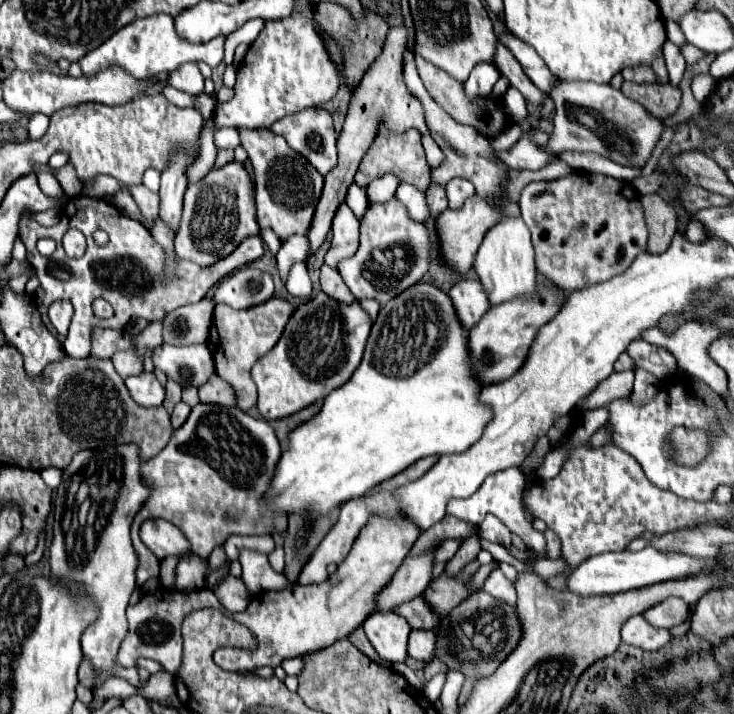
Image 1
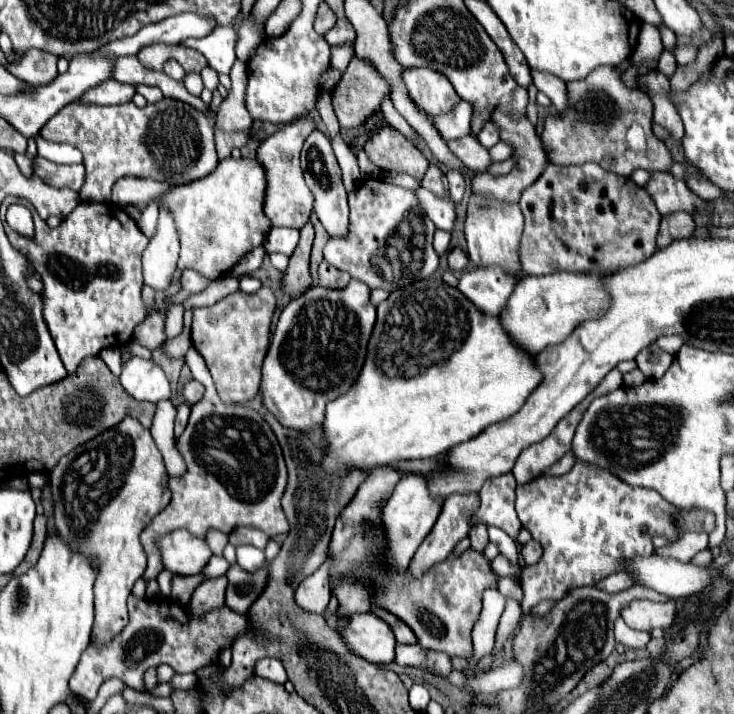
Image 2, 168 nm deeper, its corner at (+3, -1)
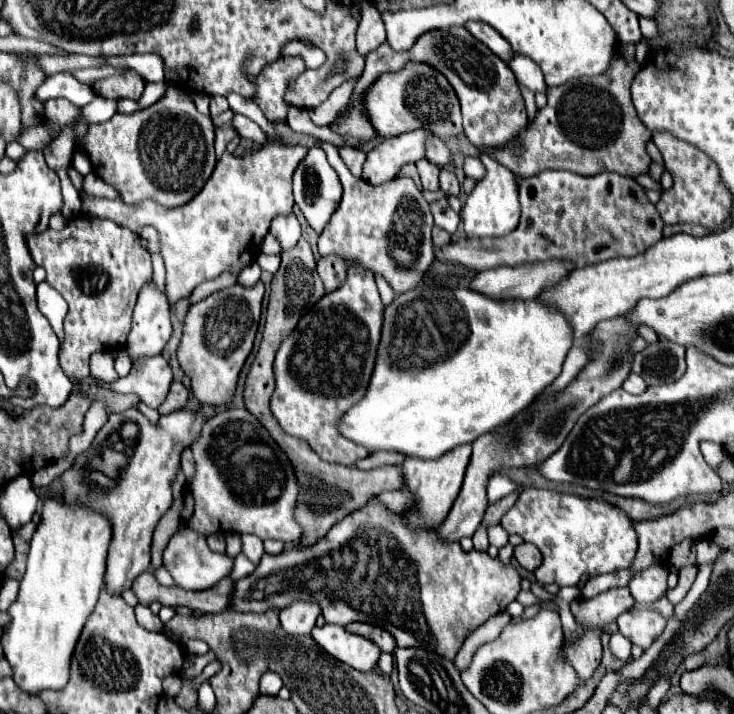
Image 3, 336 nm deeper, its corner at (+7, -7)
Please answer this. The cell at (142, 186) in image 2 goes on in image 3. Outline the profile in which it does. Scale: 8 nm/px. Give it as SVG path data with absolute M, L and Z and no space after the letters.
M87 174L83 178L83 190L89 194L89 196L97 196L97 198L121 198L121 194L117 192L117 188L105 184L97 174Z

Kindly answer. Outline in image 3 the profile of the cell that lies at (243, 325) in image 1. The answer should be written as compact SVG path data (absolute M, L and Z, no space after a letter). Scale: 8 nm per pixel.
M257 282L253 288L235 284L231 288L213 292L189 308L177 358L183 372L189 376L191 390L199 402L211 406L225 406L233 402L239 372L253 350L263 294L265 288L261 282Z

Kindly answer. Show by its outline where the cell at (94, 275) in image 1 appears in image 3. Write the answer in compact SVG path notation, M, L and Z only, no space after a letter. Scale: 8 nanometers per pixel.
M81 214L71 218L61 232L49 228L41 234L29 234L27 248L33 262L45 268L45 282L69 304L59 364L67 378L77 384L89 376L89 356L93 352L125 346L139 288L151 276L151 256L129 228L113 220L93 220Z

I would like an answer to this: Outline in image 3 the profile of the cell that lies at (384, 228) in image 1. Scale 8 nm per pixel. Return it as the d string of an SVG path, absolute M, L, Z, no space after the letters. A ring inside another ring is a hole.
M319 142L319 146L325 150L329 162L337 170L343 187L339 208L331 216L331 222L325 226L325 230L319 234L319 254L341 256L341 260L347 262L347 268L359 266L383 276L391 284L395 294L401 294L421 284L425 272L435 260L431 242L433 216L429 204L423 200L413 180L395 178L379 186L367 184L361 178L355 178L347 170L347 166L341 164L339 152L333 144ZM397 220L403 220L403 238Z

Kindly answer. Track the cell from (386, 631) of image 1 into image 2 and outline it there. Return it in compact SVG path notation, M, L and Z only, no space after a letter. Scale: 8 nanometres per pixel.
M371 612L353 614L347 626L339 630L343 644L359 658L371 664L389 664L395 656L395 638L389 626Z

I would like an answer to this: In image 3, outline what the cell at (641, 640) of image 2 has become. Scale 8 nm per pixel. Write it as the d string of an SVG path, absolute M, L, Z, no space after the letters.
M613 632L611 634L611 642L609 642L609 648L611 652L621 658L621 660L627 660L631 656L631 640L627 640L625 636L621 636L621 632Z

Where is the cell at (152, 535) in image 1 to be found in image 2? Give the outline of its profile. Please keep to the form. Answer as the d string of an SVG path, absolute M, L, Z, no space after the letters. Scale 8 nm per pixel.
M175 530L161 540L161 556L165 568L173 574L201 574L213 556L205 538L197 538L187 530Z

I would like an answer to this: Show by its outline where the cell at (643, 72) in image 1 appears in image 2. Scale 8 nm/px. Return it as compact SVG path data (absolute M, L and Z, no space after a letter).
M643 24L637 38L637 48L633 52L633 65L645 65L652 70L657 69L657 60L661 52L663 46L659 30L651 24Z

